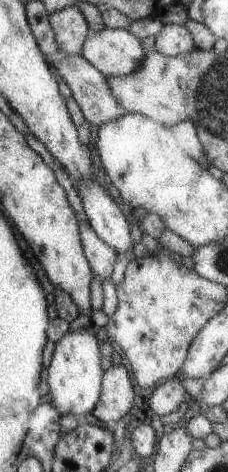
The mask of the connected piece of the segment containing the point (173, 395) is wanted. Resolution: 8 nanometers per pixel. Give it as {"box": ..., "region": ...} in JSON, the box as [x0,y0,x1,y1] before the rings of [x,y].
{"box":[150,376,186,415],"region":[[[178,376],[166,379],[164,383],[159,383],[150,396],[151,412],[158,415],[171,414],[177,411],[185,402],[186,389],[181,384]]]}

